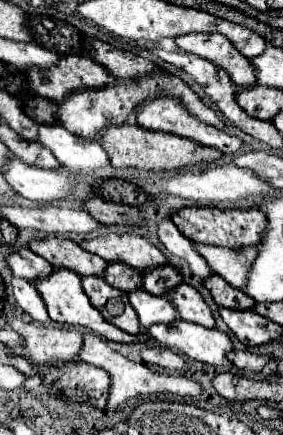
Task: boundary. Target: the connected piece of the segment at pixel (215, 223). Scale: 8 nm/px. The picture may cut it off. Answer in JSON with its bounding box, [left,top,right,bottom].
[172,208,266,250]

